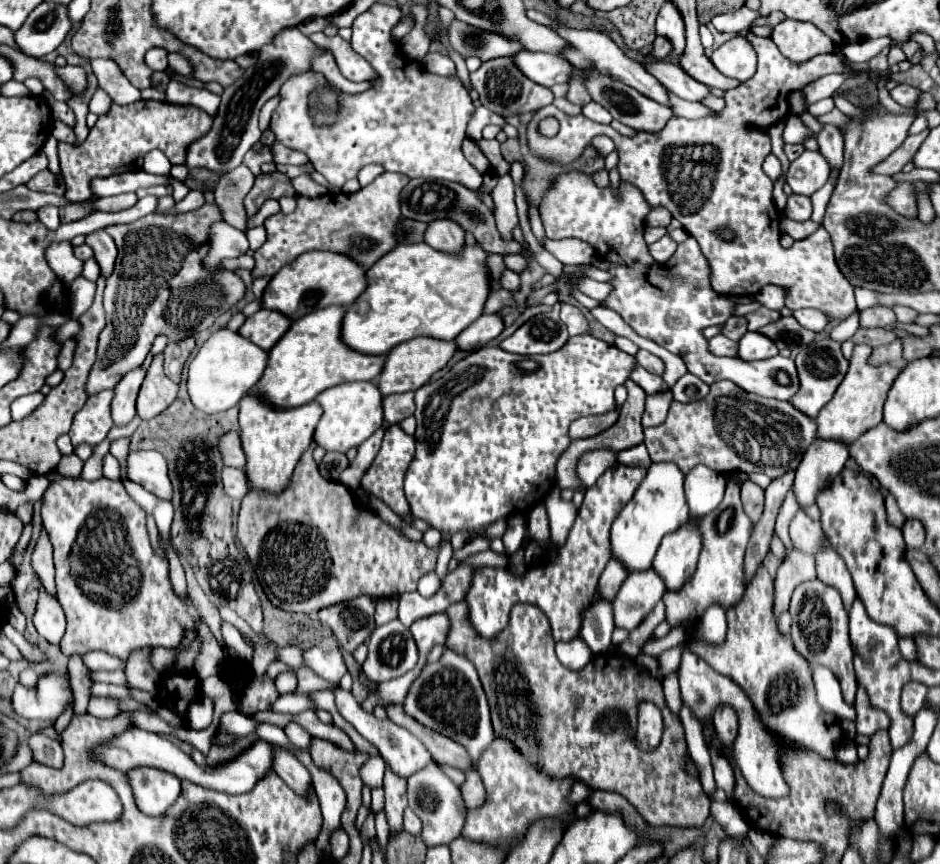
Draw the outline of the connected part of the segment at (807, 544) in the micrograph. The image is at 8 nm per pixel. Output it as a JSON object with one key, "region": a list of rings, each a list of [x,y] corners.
{"region":[[[798,510],[798,514],[792,518],[789,531],[794,545],[804,553],[814,554],[814,548],[818,548],[818,544],[822,544],[824,532],[822,532],[820,524],[810,520],[804,510]]]}

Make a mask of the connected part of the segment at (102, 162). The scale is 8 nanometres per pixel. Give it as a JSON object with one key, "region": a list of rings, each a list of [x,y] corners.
{"region":[[[140,100],[126,106],[112,102],[108,114],[98,118],[82,146],[58,144],[66,200],[78,202],[90,198],[92,176],[122,174],[128,168],[141,170],[146,152],[154,148],[162,150],[172,165],[185,164],[188,146],[194,140],[200,140],[208,128],[212,128],[212,118],[196,106],[174,106],[154,100]]]}

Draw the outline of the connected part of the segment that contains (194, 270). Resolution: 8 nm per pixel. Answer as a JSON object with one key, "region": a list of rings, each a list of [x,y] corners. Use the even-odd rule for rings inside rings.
{"region":[[[214,202],[186,214],[150,214],[132,224],[106,228],[118,246],[118,258],[106,280],[106,328],[98,338],[98,358],[86,384],[88,394],[114,388],[126,372],[142,366],[156,336],[164,334],[170,342],[178,342],[208,330],[218,316],[244,298],[246,284],[240,276],[232,270],[210,274],[202,264],[210,252],[210,226],[220,220],[220,208]]]}

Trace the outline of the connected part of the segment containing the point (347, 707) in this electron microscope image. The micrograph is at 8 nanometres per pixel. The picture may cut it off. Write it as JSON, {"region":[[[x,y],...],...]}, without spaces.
{"region":[[[340,686],[334,690],[336,696],[336,708],[340,712],[340,716],[344,720],[348,720],[370,744],[374,744],[380,752],[380,756],[384,758],[384,762],[388,764],[388,768],[402,778],[412,776],[414,772],[418,772],[418,768],[424,768],[430,762],[430,756],[426,752],[426,748],[422,748],[422,742],[418,742],[418,738],[412,738],[410,732],[404,732],[404,728],[398,728],[392,720],[378,720],[374,714],[366,714],[362,712],[362,706],[356,702],[356,698],[352,696],[352,692],[342,690]]]}

